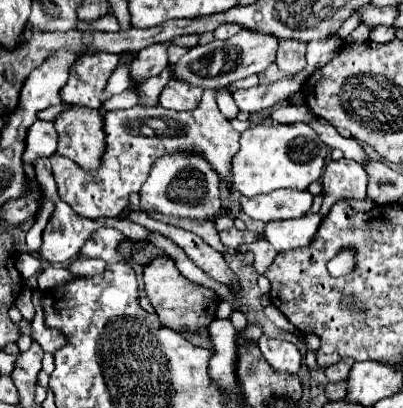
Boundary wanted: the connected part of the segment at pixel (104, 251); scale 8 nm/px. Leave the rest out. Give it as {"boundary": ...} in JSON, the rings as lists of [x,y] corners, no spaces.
{"boundary":[[[100,227],[88,237],[88,243],[80,251],[80,259],[88,257],[88,259],[102,259],[106,263],[118,263],[118,261],[130,263],[134,259],[134,255],[132,257],[122,257],[116,251],[118,243],[122,243],[124,239],[126,239],[126,235],[122,235],[118,229]]]}

